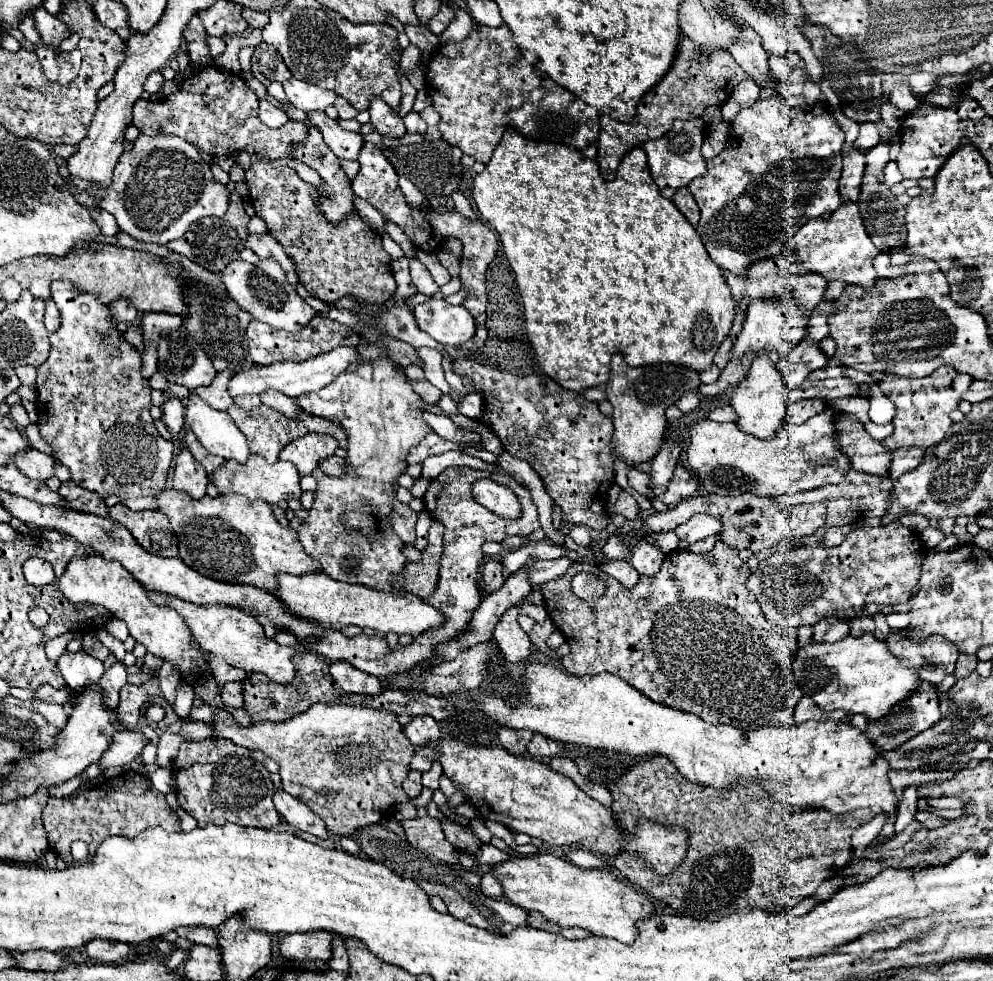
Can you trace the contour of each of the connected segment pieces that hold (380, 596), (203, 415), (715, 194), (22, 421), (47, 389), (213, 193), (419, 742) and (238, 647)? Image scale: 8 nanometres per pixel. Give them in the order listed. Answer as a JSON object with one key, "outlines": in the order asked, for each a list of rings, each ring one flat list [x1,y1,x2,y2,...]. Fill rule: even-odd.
{"outlines":[[[280,574,278,576,278,592,276,596,288,606,290,612,316,620,322,626,332,626,336,630,354,624,360,628,372,628,376,634,408,634,418,636,432,628,442,628,446,624,446,618,440,610,428,606,420,596,416,594,390,594,380,592,376,588,368,588,362,584,346,584,338,580,330,580,328,574,304,574,304,576,292,576,292,574]],[[188,394,186,398,186,426,198,436,208,452,242,464,248,460,250,450,246,438,236,428,230,414,214,410,196,394]],[[776,94,772,98,766,98,766,100,758,100,754,106,746,108,746,110,740,110,738,116,734,118,734,122,730,124,732,126,732,140,730,144,718,154,714,156,712,160,706,162,708,166,708,172,702,176,702,178,696,178,692,180,692,184,688,184,688,190,690,194,694,196,694,200,698,202,700,206,700,222,696,226,696,232,700,236,700,240,704,242,710,258,720,266,720,268,726,268,734,274,744,274,746,268,754,262,754,260,760,260,760,258,768,258,768,256,778,256,782,252,782,246,784,242,796,234,796,230,810,218,828,218,840,204,840,194,838,194,838,178,840,178,840,170,842,170,842,156,840,156,840,150,844,146,844,132,838,128,836,120,830,116,830,112,822,106,814,106,814,108,790,108,786,104,786,98],[816,172,822,172,822,178,812,178]],[[20,402,12,406,12,410,10,410,8,416,10,416,18,426,22,426,22,428,26,428,26,426,30,424,30,420,28,420,28,412,24,410,24,406,22,406]],[[54,282,52,284,52,300,56,302,58,310,60,310,60,316,62,316,62,322,60,322,60,328,50,334,50,344,52,344,52,350,50,350,50,356,44,364,38,366,38,378,36,378,36,408,38,408,38,428,40,428,40,436,50,444,54,456,64,464,68,466,68,470,72,472,72,480,74,484,80,484,100,496,110,496,110,494,116,494,120,496,120,502,126,504,130,510,154,510,156,508,156,498,162,490,166,490,166,478,168,478,168,470,170,470,170,462,172,462,172,452,174,452,174,446,170,440,164,440,156,426,154,426,154,420,150,416,150,382,142,376,140,368,142,368,142,358,140,358,140,352,124,338,124,334,120,330,114,328,114,322,110,320,110,314,108,314,108,308,104,304,100,304,100,300,94,296,94,294,84,294,80,290,76,290,72,284,68,282]],[[172,134,138,136,134,148,122,152,110,188,94,190,92,196,98,200,100,208,116,218,120,230,136,240,160,246,180,238,198,218,224,216,230,200,228,188,214,180,210,166,202,160,196,146]],[[416,716,408,726,404,726,404,732,414,746,426,746,428,742,438,742,442,738,438,722,430,716]],[[148,590,148,594,150,594,152,602,156,602,160,606,172,606,184,618,184,622,190,628,194,640,200,644,200,648,204,652,214,654,214,656,222,658,224,662,228,662,230,666,246,670,248,674,250,672,262,672,274,682,282,682,282,684,292,682,292,678,294,678,292,656,298,654,298,652,304,652,304,646,300,642,298,642,296,648,280,646,278,642,264,636,264,630,262,630,260,622,254,616,244,614,242,610,232,608,232,606,210,604,210,606,202,608,202,606,190,604,186,600,180,600,176,596,170,596,170,594,164,594,164,592]]]}

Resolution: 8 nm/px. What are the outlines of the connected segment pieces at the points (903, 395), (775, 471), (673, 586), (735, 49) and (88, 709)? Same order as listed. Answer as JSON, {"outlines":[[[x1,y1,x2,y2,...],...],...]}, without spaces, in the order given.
{"outlines":[[[941,366,935,370,931,375,940,375,949,377,950,383,941,382,938,386,933,383,931,379,931,386,923,387,913,392,909,385,904,380,907,377,886,374,878,385,880,390,892,401,896,406,896,416,892,420,893,434,887,437,883,442,896,450,902,446,922,446,922,448,930,448,934,444,938,444,940,440,944,440,944,436,948,434,950,426,952,426,952,418,950,412,958,408,960,400,962,400,958,392,954,392,951,383,957,372,949,366]],[[826,406,800,426,784,424,772,440,760,440,742,432,734,422,714,422,708,418,696,420,688,426,686,462,698,476,702,490,714,494,738,496,754,492,758,496,796,494,820,488,830,482,844,480,850,462,836,450,832,442,832,410]],[[722,540,716,542,714,550,708,554,694,554,688,550,674,550,664,558,664,564,660,568,660,572,656,576,640,576,638,584,632,590,626,590,616,578,612,576,604,576,604,582,608,584,608,590,604,594,604,598,600,600,580,600,574,598,574,594,570,594,570,578,572,576,562,576,558,580,550,580,546,584,542,584,542,594,544,594,544,606,554,622,554,626,558,624,558,628,562,630,566,642,570,644,570,654,562,658,562,666,566,672,570,674,598,674,598,672,610,672,620,676,622,680,626,680,628,684,632,684,636,690,640,690,644,696,648,696,654,702,672,706,676,710,684,710,684,712,692,712,696,716,700,716,704,722,710,724,732,724,736,728,742,730,752,730,758,726,792,726,792,712,794,706,798,704,798,700,802,698,802,692,796,684,796,678,792,676,792,660,796,656,796,638,794,636,786,636,782,638,782,628,778,624,772,624,760,604,756,602,756,598,748,592,746,588,746,580,750,576,750,568,746,562,740,560,738,550,724,544]],[[740,24,740,36,736,36,736,40,732,42,730,54,760,84,760,88,774,86,768,84,768,74,770,74,768,52,764,52,760,36,752,32,750,26]],[[88,684,84,688,72,708,72,714,68,718,66,728,58,734,56,738,56,748,42,750,30,758,18,760,18,772,6,778,6,784,2,788,2,800,14,800,18,796,28,796,28,792,36,792,40,786,52,786,52,784,62,784,74,776,78,776,84,768,90,764,98,762,102,754,110,748,112,744,112,718,116,718,116,708,110,708,104,700,104,692,98,684]]]}

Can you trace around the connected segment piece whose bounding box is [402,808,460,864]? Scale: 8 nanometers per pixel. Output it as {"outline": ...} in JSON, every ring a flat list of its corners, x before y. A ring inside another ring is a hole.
{"outline":[[418,808,418,816,414,820,404,820,402,830,408,838,408,842,422,852,440,858,446,864,458,864,458,848,446,840,442,822,436,818,430,818,426,808]]}

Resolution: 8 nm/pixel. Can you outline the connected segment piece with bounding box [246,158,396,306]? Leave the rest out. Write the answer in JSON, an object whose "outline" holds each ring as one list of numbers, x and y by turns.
{"outline":[[268,158,254,162,246,170,246,184,256,214,294,260,298,276,312,296,338,302,342,296,352,294,360,302,382,306,394,294,396,282,390,274,390,256,382,248,380,234,374,234,358,212,348,214,338,224,330,224,318,208,318,190,304,182,294,168,274,168]]}

